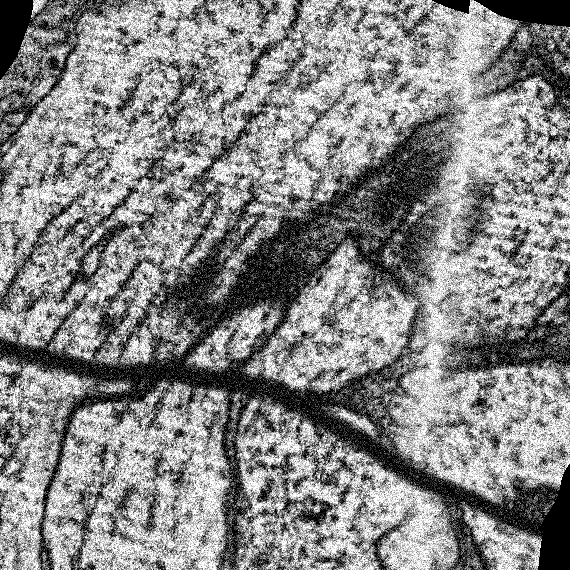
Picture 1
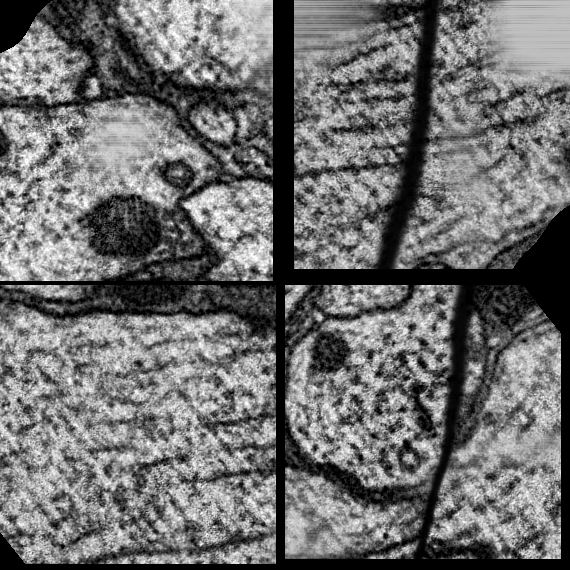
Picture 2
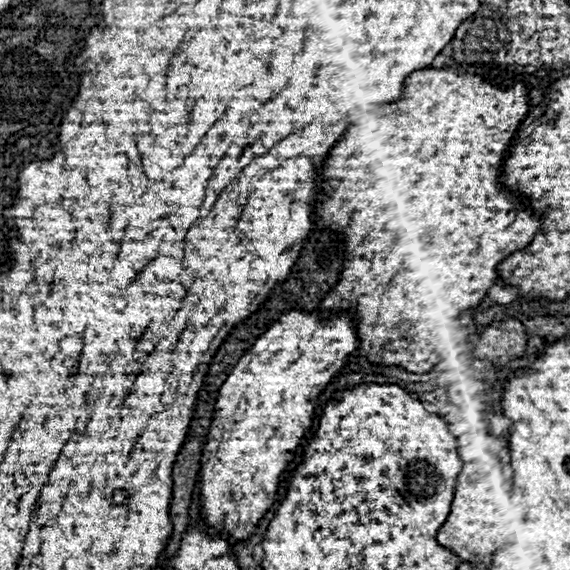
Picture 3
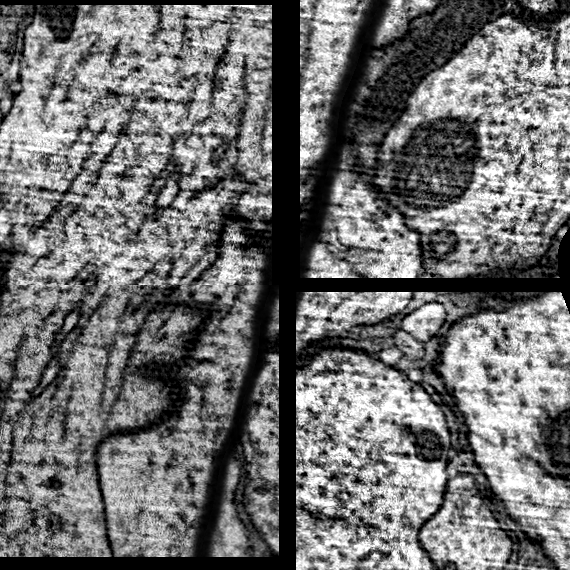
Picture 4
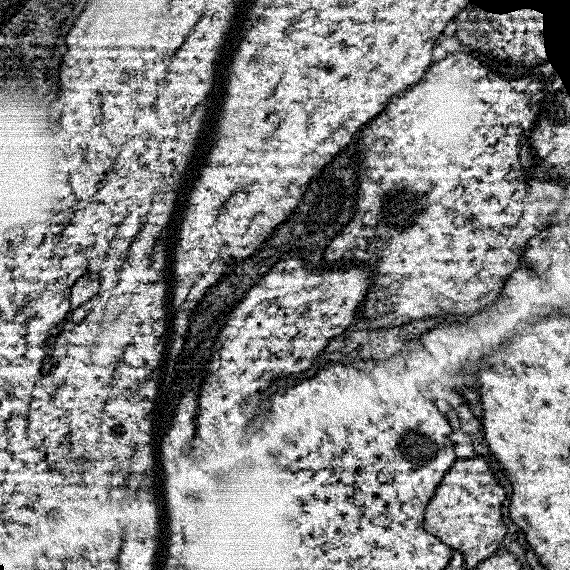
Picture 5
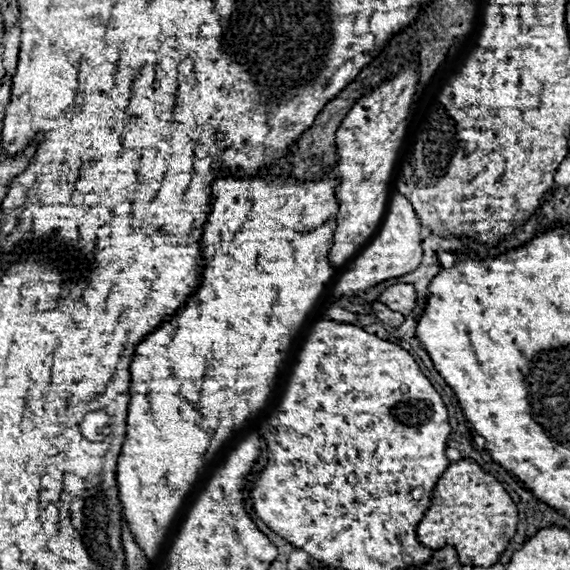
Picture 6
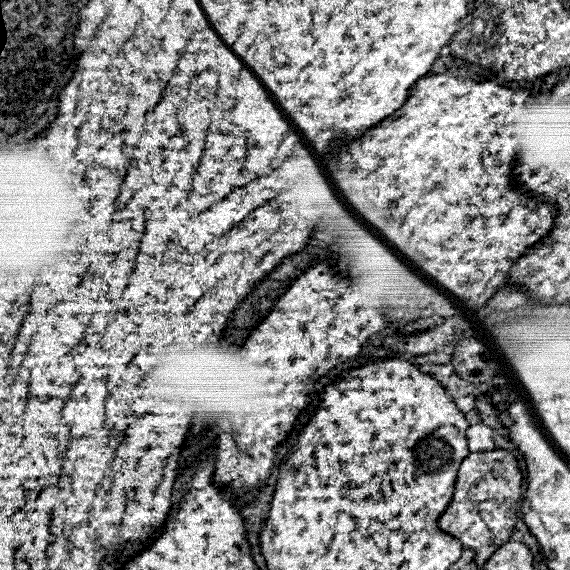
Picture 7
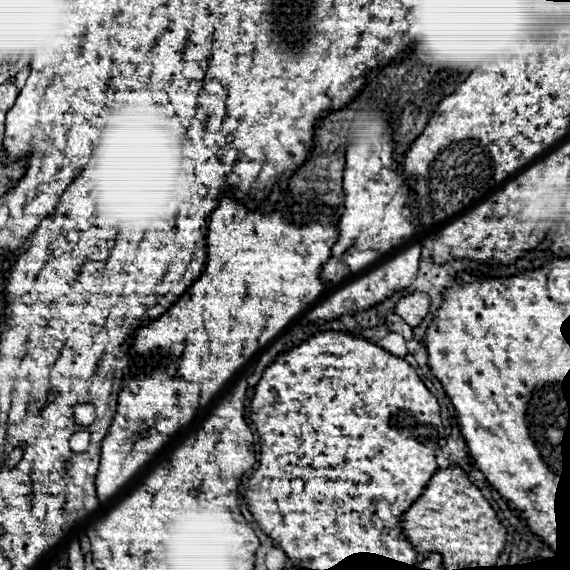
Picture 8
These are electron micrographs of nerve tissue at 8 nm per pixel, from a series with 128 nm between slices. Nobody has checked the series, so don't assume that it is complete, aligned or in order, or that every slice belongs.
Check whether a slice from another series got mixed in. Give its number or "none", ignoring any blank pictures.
none

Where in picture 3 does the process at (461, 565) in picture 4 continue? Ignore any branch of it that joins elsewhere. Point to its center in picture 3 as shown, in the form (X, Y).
(485, 508)

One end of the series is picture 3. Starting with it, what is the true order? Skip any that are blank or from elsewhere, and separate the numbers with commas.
3, 7, 5, 2, 1, 4, 8, 6

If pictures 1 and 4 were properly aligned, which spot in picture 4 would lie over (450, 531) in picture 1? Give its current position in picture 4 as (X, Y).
(496, 526)

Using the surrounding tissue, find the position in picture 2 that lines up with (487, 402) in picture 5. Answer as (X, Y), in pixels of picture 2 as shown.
(256, 50)

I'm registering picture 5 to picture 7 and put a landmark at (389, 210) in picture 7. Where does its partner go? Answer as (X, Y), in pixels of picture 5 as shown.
(387, 202)

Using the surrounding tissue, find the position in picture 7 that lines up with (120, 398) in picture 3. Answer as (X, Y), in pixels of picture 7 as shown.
(122, 387)

